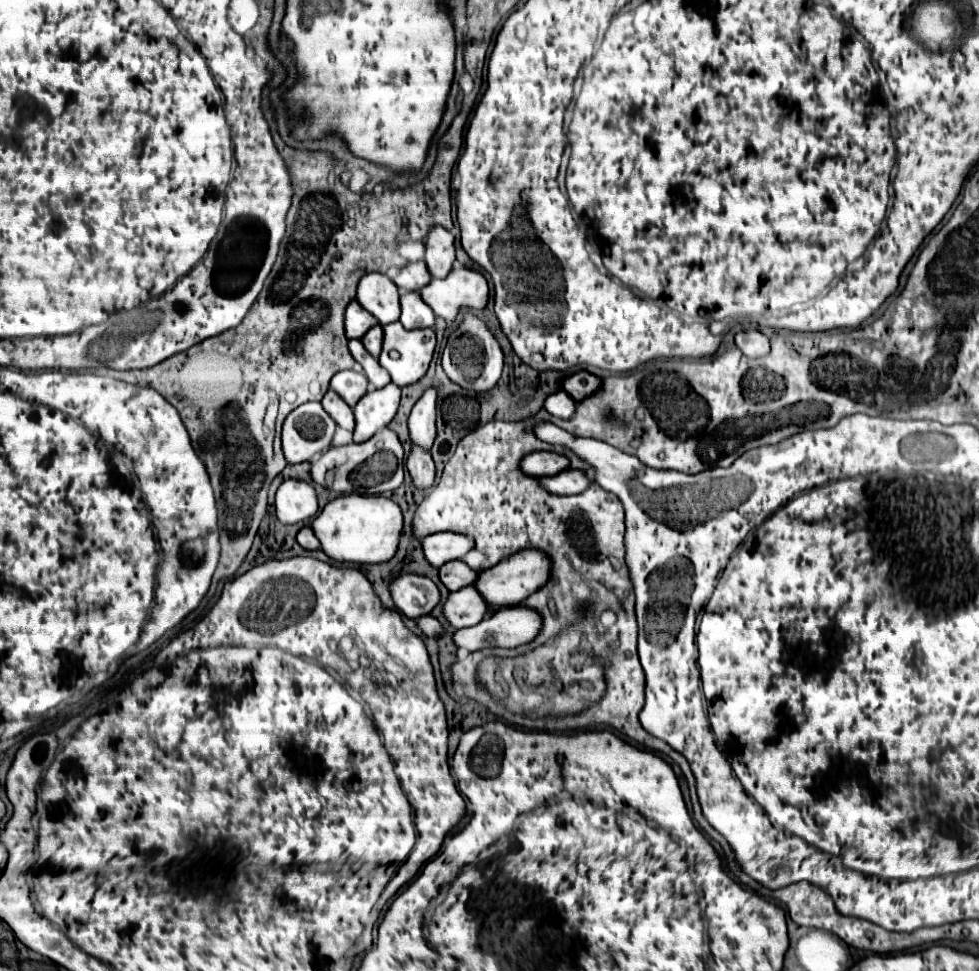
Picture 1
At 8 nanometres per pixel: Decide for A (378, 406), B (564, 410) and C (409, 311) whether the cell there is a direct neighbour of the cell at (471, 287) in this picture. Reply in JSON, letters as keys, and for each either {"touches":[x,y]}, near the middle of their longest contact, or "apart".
{"A":"apart","B":"apart","C":{"touches":[427,304]}}

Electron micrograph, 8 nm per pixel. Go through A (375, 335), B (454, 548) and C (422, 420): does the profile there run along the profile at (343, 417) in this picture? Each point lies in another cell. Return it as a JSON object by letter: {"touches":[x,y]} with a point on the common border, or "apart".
{"A":"apart","B":"apart","C":"apart"}

